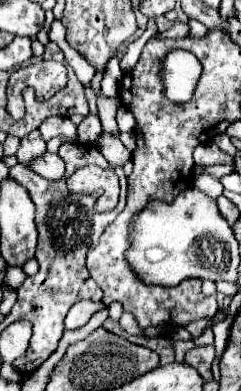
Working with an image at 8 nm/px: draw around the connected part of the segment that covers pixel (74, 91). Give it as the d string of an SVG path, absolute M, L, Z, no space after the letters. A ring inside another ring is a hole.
M69 67L69 85L61 91L57 91L53 95L53 105L43 105L43 109L29 109L27 115L21 119L21 125L37 125L37 119L45 121L51 115L87 115L89 107L87 107L87 99L83 95L83 85L77 81L75 71Z

